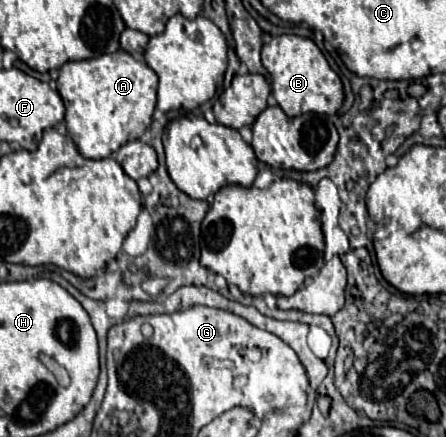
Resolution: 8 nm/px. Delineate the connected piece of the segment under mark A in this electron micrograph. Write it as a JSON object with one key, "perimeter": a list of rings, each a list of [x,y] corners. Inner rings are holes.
{"perimeter":[[[118,50],[98,58],[66,62],[58,76],[58,94],[66,106],[66,128],[84,158],[100,160],[114,154],[120,146],[136,140],[152,124],[156,108],[158,76],[146,62]]]}

